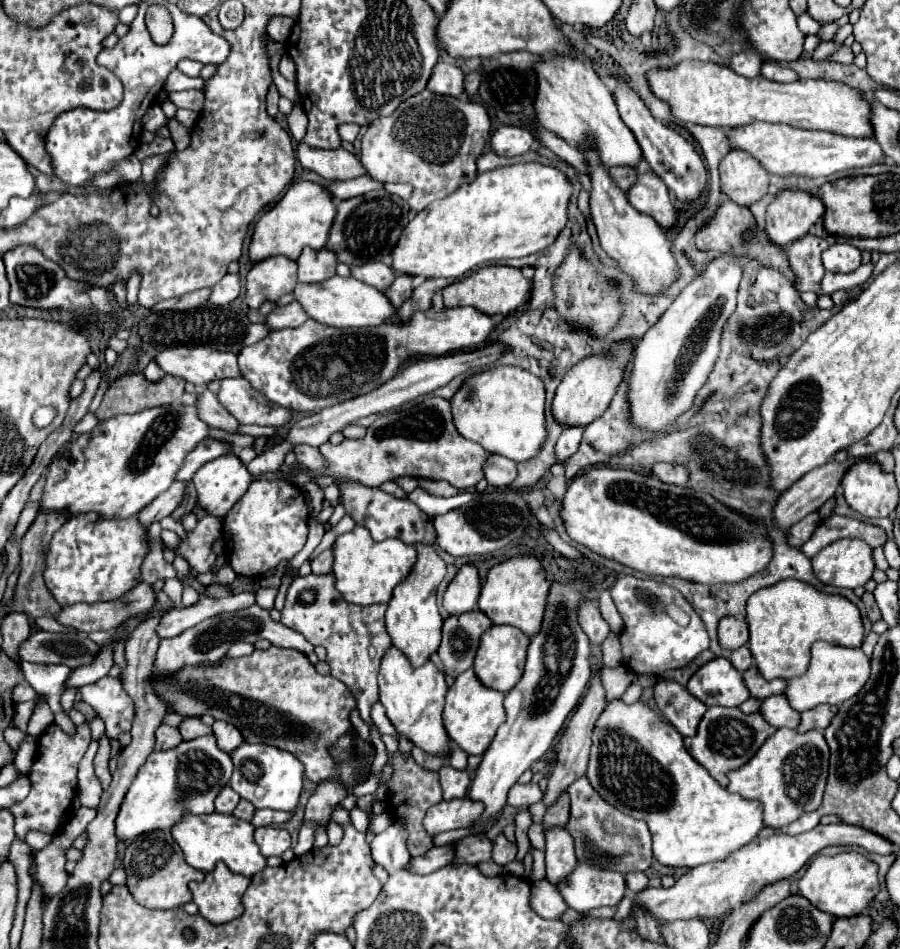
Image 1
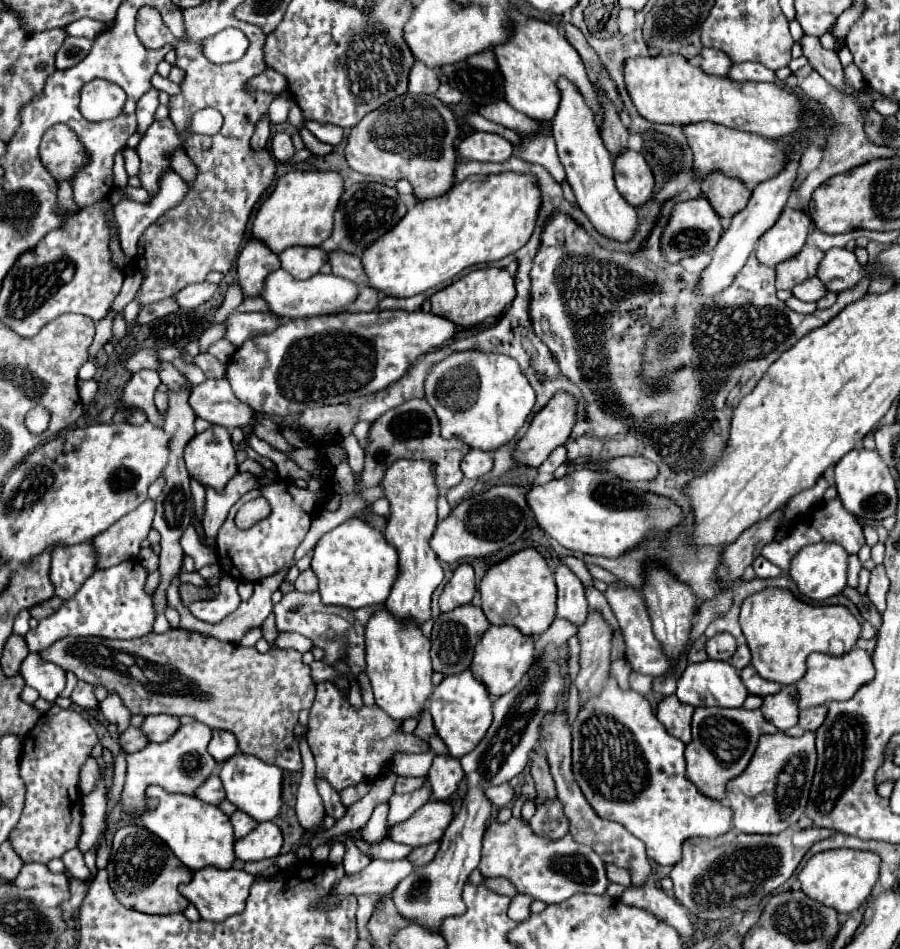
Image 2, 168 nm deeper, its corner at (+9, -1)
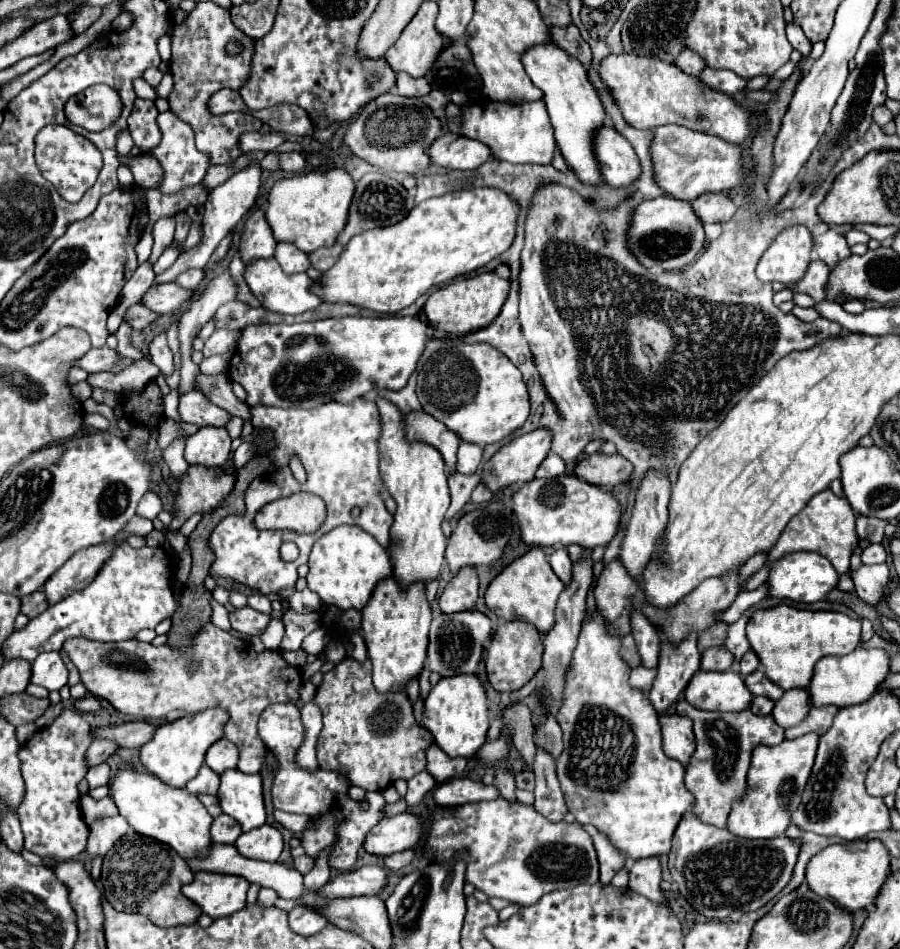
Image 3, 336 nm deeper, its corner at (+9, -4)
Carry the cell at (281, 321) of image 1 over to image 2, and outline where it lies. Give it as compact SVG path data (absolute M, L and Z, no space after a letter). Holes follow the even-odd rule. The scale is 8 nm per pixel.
M249 312L249 314L229 314L225 320L225 338L239 348L245 340L259 336L259 334L267 334L271 330L275 330L279 326L279 322L269 314L261 314L261 312Z

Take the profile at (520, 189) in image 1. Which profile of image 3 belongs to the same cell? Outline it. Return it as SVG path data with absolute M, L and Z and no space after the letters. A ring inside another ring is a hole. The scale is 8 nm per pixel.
M479 187L471 191L461 189L443 197L427 199L413 207L413 211L399 221L399 225L355 235L347 243L339 261L327 273L323 273L319 285L313 287L313 293L331 303L351 303L377 313L397 313L415 303L415 299L427 293L431 287L439 287L459 275L471 273L505 253L515 241L519 211L521 205L515 197L493 187Z

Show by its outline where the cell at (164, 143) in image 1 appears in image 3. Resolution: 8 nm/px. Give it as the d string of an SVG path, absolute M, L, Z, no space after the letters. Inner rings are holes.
M171 111L159 113L157 125L161 129L161 143L147 153L151 157L155 157L163 169L163 181L159 183L157 191L165 193L165 195L177 195L183 189L197 185L205 177L209 161L207 161L207 157L203 157L203 153L199 153L195 149L195 133L193 133L191 125L179 121Z

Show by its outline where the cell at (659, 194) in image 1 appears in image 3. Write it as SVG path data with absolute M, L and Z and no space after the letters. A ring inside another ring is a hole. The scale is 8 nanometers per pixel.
M613 127L599 129L595 137L595 155L599 157L603 179L615 189L623 189L641 177L641 163L631 143Z

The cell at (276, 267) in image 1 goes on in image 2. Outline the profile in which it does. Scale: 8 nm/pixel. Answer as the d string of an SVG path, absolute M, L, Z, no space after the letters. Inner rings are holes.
M249 238L241 254L237 256L237 280L247 298L255 298L263 290L267 274L281 266L275 252L271 252L261 240Z

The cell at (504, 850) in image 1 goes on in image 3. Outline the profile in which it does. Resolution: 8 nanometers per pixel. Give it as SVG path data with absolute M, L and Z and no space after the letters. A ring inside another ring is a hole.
M499 797L499 801L481 801L481 803L467 803L467 805L461 805L457 807L455 813L451 813L449 809L437 809L433 813L435 821L431 823L431 833L429 833L429 839L427 839L427 855L433 859L433 861L451 861L459 849L467 849L467 881L473 883L477 889L485 891L489 897L501 897L501 899L507 899L507 901L513 901L517 905L535 905L543 895L551 893L551 891L557 891L557 889L571 889L575 885L581 885L581 883L587 883L587 885L595 885L599 883L599 863L597 863L597 853L595 853L595 847L593 847L593 841L589 837L589 833L583 831L583 827L579 823L551 823L547 821L543 815L535 813L533 807L525 807L521 803L515 803L515 805L509 805L503 797Z

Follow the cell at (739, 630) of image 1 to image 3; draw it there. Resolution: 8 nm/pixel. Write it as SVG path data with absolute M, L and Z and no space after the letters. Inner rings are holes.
M711 647L701 653L701 667L707 671L727 671L733 667L733 653L727 647Z

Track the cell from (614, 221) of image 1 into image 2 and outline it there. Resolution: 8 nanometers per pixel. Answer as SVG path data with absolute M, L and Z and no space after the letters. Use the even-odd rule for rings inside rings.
M559 78L557 88L561 92L561 102L553 118L553 138L557 142L557 154L565 166L567 182L575 192L577 204L603 236L621 242L629 240L637 228L637 210L615 188L613 160L609 150L603 146L599 120L595 112L585 104L579 88L569 78Z

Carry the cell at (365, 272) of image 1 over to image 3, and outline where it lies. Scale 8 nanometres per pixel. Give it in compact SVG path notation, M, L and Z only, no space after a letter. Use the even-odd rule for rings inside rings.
M333 245L333 247L317 249L317 251L309 253L309 259L311 259L311 265L315 269L319 269L319 271L325 273L327 269L331 269L339 261L341 253L343 253L343 245Z

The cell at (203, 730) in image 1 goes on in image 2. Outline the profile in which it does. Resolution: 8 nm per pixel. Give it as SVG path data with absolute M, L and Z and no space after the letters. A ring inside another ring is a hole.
M167 714L147 716L141 724L141 730L143 730L143 734L147 734L149 742L165 742L167 738L171 738L175 734L177 728L179 728L179 718L167 716Z

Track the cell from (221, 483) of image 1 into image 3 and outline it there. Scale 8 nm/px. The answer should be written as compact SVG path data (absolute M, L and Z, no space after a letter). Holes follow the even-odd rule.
M201 427L187 439L185 461L189 465L223 467L231 455L231 437L225 427Z

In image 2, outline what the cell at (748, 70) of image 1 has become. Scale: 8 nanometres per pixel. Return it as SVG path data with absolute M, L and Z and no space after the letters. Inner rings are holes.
M703 48L699 56L701 56L703 72L715 74L715 76L727 76L727 70L731 68L731 60L727 58L727 54L723 54L721 50L715 50L715 48Z

